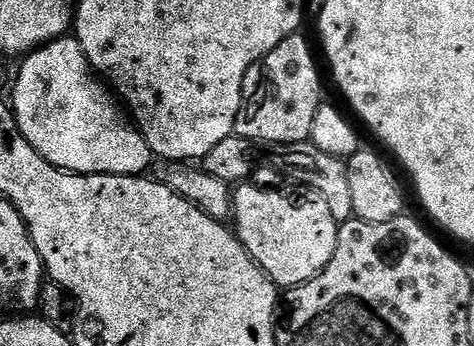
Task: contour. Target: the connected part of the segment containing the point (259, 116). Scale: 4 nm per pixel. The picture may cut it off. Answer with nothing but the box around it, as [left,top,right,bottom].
[233,36,323,147]

